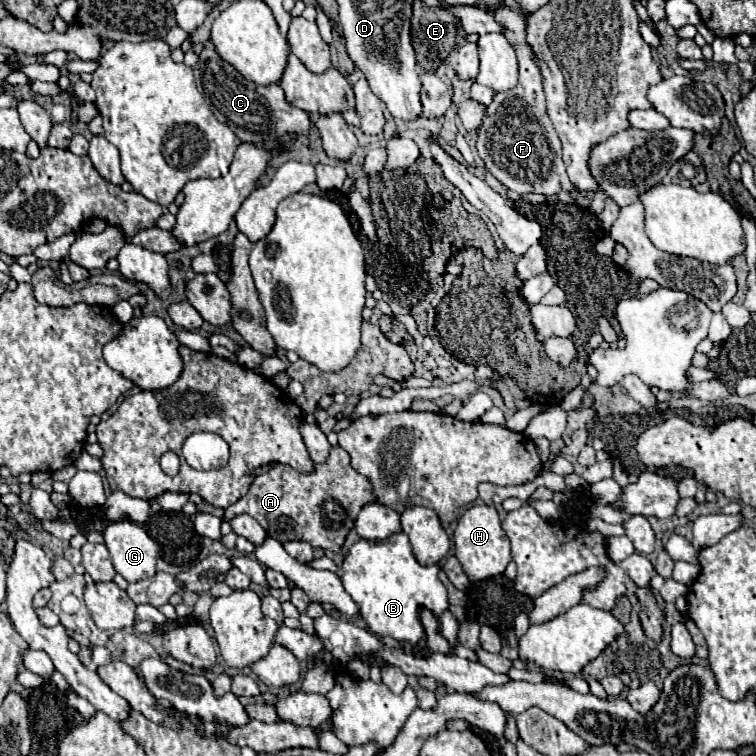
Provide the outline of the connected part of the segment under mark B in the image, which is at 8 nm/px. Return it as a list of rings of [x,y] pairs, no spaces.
[[[404,532],[386,540],[370,542],[358,540],[342,564],[342,584],[350,598],[358,604],[360,616],[368,630],[376,636],[390,636],[398,642],[416,646],[418,656],[428,656],[426,646],[420,644],[424,628],[420,622],[420,608],[428,608],[436,618],[448,610],[446,588],[438,578],[438,566],[422,566],[412,554],[410,540]]]

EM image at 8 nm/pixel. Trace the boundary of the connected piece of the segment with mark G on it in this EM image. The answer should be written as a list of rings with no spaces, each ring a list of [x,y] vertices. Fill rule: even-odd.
[[[112,522],[104,530],[104,540],[110,550],[114,570],[128,582],[138,582],[156,574],[160,546],[136,522]]]

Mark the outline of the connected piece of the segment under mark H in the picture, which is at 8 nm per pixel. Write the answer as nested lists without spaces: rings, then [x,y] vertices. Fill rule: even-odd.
[[[478,504],[478,506],[468,508],[458,520],[458,528],[454,532],[454,544],[456,544],[456,558],[460,560],[466,576],[472,582],[502,574],[506,570],[508,562],[512,560],[510,540],[500,526],[500,518],[498,518],[498,512],[494,506]]]

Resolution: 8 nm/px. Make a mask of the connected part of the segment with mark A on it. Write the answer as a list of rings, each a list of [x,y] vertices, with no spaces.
[[[334,446],[328,460],[318,464],[308,476],[296,472],[288,464],[276,464],[268,472],[256,476],[248,494],[224,510],[224,518],[232,520],[238,514],[248,514],[268,532],[268,536],[282,544],[302,540],[314,548],[338,552],[348,532],[354,528],[360,508],[372,502],[374,496],[368,478],[360,476],[350,466],[350,456],[344,448]]]

